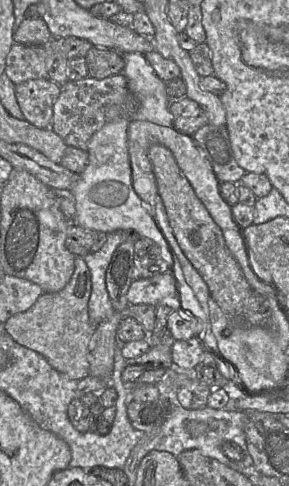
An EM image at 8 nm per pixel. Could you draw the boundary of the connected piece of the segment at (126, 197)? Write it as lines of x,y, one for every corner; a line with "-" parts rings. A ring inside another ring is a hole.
122,118
105,124
93,134
88,145
88,165
78,175
76,183
71,191
75,198
76,214
71,223
92,230
94,232
112,233
116,231
134,230
140,237
154,241
161,249
163,258
170,265
172,272
173,259
170,253
170,246
158,227
154,217
144,205
143,201
136,194
132,185
132,170
128,151
128,123
131,119

